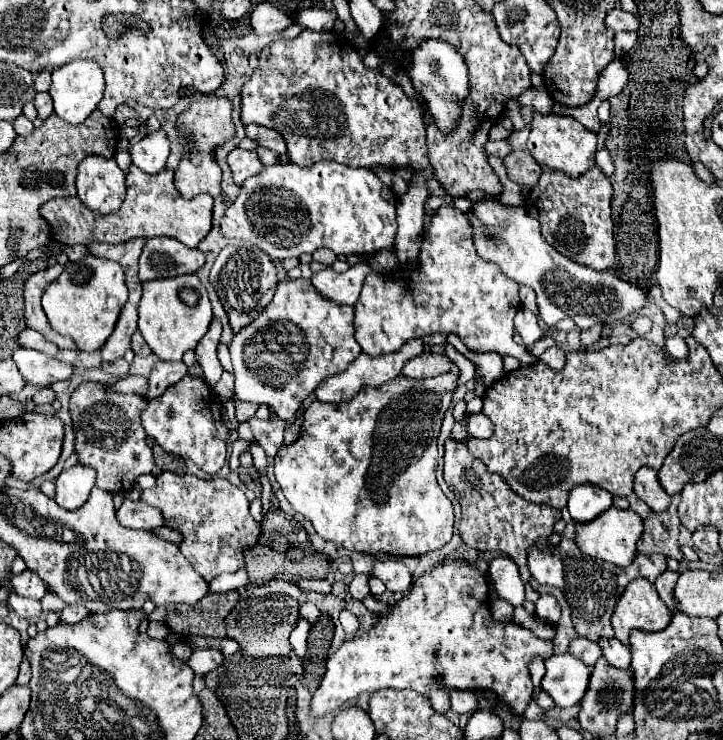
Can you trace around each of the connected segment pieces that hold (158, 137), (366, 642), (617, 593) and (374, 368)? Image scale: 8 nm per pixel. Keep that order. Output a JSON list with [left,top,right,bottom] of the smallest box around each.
[[117,131,169,175],[311,559,553,719],[527,539,667,641],[315,339,423,403]]

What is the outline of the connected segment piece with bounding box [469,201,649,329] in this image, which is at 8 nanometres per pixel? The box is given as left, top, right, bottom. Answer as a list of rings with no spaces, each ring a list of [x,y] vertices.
[[[477,201],[469,213],[473,227],[475,249],[483,259],[495,261],[501,271],[519,285],[529,285],[537,293],[537,307],[541,319],[553,327],[557,321],[569,317],[579,329],[597,323],[617,323],[631,313],[639,313],[649,301],[649,289],[631,285],[619,279],[613,271],[599,273],[577,265],[575,261],[557,253],[541,235],[541,225],[531,219],[523,207],[509,207],[493,201]]]

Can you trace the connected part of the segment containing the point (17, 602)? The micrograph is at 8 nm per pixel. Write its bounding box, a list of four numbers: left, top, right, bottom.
[7,593,41,619]

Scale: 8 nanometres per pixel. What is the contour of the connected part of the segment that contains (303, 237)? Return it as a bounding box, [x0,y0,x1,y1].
[221,163,397,261]

